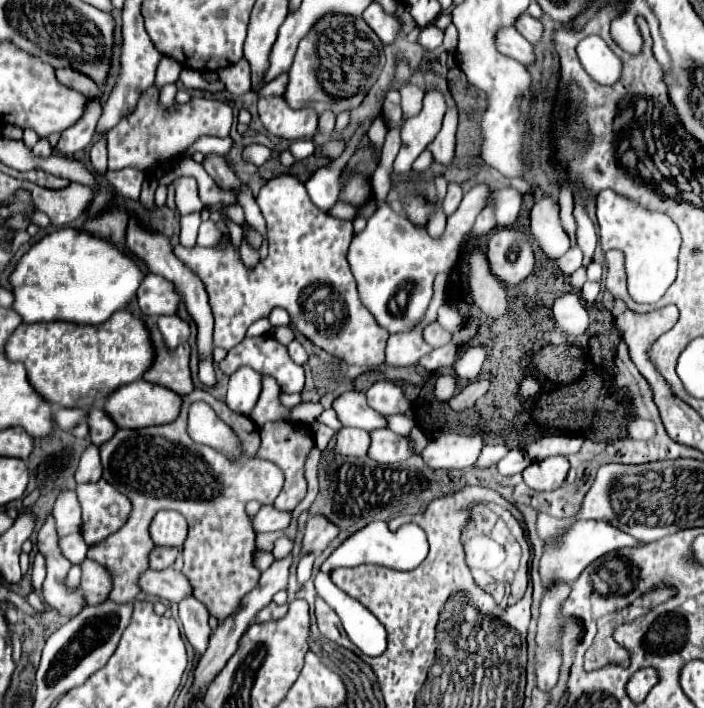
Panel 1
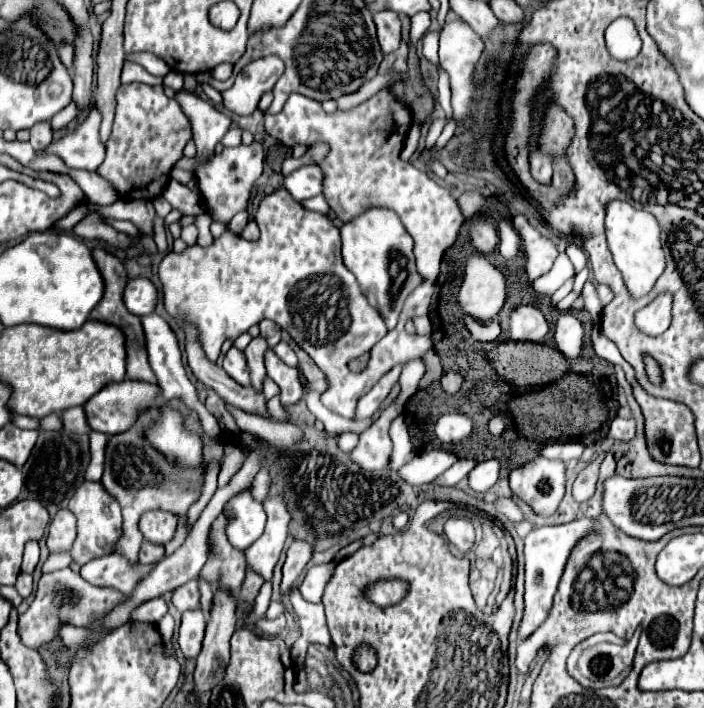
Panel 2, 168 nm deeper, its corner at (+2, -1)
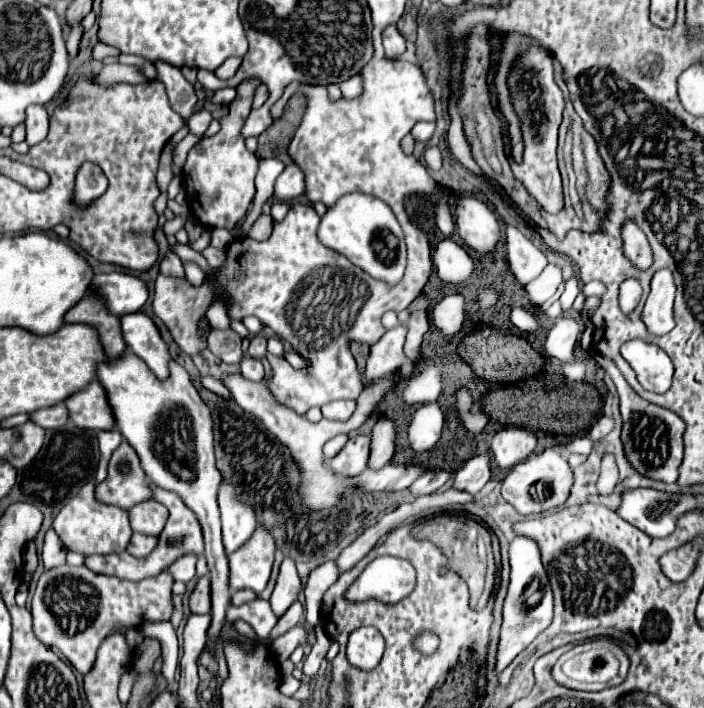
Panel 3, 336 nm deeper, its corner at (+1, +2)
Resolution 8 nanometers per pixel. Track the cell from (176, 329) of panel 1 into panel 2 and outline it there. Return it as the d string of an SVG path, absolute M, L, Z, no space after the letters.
M156 313L152 315L146 315L142 317L142 327L144 327L144 333L146 333L146 347L148 347L148 359L150 359L150 365L158 377L158 387L162 389L162 395L164 399L172 399L172 397L180 397L188 407L192 407L200 417L204 417L206 413L210 413L204 403L198 401L196 397L196 389L194 385L188 381L188 375L184 371L184 365L182 365L182 353L180 353L180 345L178 345L178 337L176 333L170 329L170 325Z

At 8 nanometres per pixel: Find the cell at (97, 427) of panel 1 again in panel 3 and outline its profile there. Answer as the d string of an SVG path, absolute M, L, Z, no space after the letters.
M57 404L57 406L51 406L51 408L43 408L43 410L37 410L33 414L29 414L29 420L33 420L37 426L41 428L61 428L69 422L69 416L67 416L67 410L65 410L65 404Z

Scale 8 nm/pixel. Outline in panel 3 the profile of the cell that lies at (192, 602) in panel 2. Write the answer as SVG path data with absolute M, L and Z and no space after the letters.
M209 576L201 578L191 594L191 600L189 600L189 606L191 606L191 612L193 614L209 614L209 608L211 608L211 600L209 600Z

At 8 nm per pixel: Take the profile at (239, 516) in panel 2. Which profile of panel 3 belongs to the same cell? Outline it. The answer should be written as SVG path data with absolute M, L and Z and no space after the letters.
M221 482L219 488L219 512L223 526L223 546L225 552L231 554L239 546L243 546L249 536L255 532L257 520L251 506L241 504L235 498L235 488L227 482Z

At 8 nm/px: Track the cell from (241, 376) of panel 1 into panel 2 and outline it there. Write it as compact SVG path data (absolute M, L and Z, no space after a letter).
M230 347L230 351L224 355L224 371L240 385L244 387L250 387L250 373L248 373L248 367L246 367L246 357L240 349L236 347Z

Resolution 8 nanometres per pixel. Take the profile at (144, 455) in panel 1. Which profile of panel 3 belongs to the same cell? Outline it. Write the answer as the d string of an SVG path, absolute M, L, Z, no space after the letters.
M123 442L111 456L109 476L105 482L95 484L95 496L101 504L113 504L123 510L151 498L147 476L141 470L139 458L133 448Z

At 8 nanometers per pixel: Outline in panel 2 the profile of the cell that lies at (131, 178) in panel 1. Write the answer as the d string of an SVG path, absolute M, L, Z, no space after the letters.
M92 107L92 115L88 115L76 131L64 135L60 141L52 143L44 153L60 153L64 157L64 163L74 169L86 169L96 171L105 158L105 146L98 139L98 127L100 127L100 113L96 107Z

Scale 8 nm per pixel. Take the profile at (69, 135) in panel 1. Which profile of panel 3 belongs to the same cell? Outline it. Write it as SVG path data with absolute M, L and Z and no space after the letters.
M81 24L73 26L71 32L69 32L69 38L67 38L67 52L69 52L69 58L75 58L77 50L79 50L79 40L81 40L81 36L83 36Z

